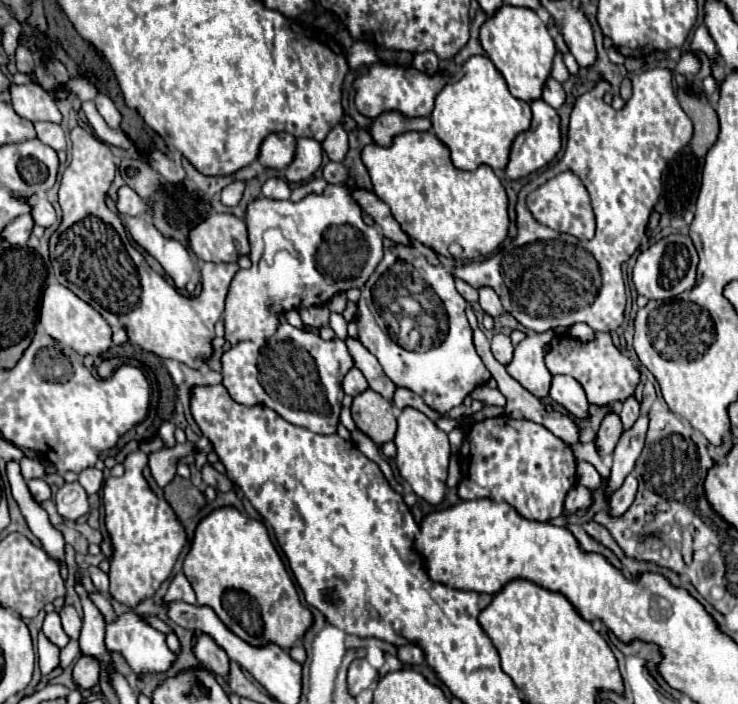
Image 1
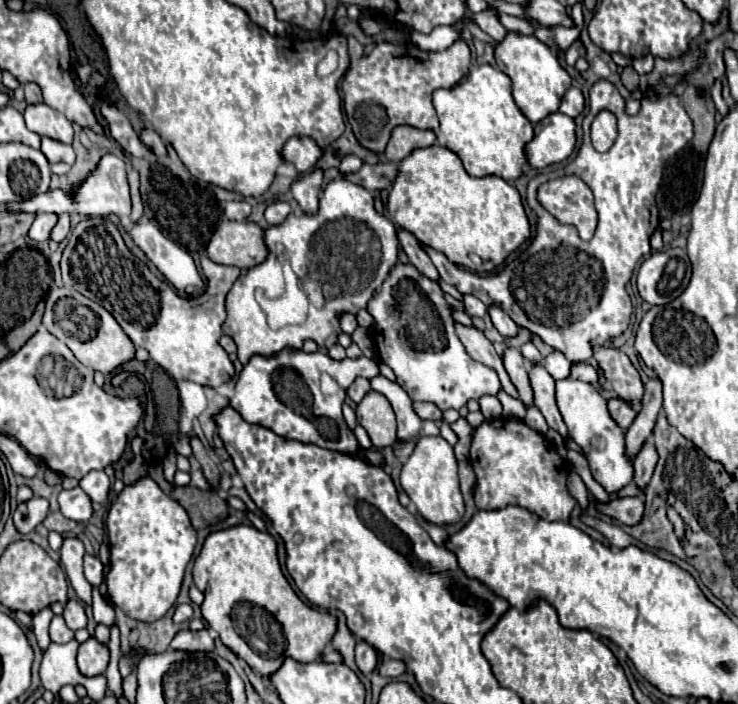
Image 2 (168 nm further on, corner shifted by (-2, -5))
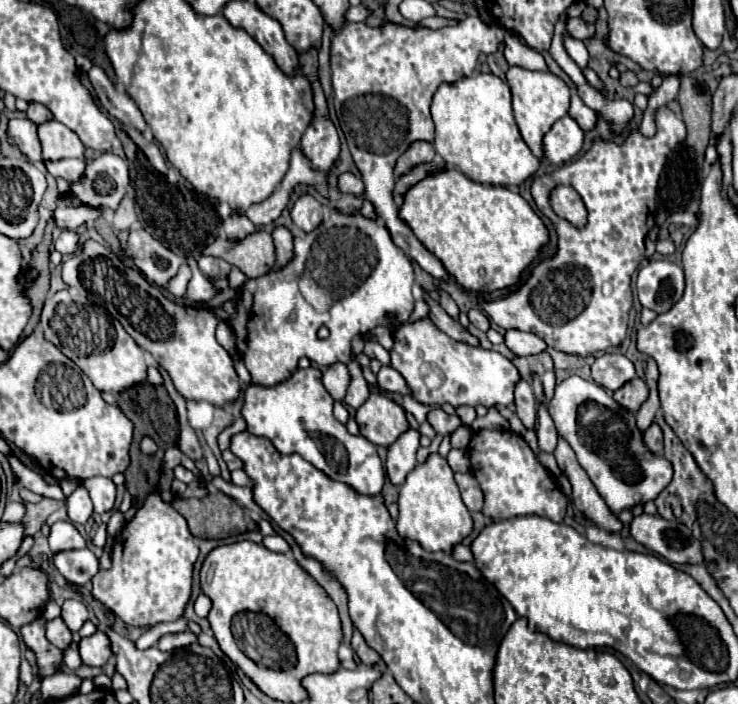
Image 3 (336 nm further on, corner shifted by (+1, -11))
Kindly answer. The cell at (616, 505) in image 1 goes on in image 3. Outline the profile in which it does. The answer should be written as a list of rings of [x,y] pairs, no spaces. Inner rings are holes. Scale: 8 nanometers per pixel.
[[[653,423],[653,425],[645,431],[643,443],[645,443],[645,447],[647,447],[653,455],[661,455],[661,453],[663,453],[663,433],[661,433],[661,429],[657,427],[657,423]]]

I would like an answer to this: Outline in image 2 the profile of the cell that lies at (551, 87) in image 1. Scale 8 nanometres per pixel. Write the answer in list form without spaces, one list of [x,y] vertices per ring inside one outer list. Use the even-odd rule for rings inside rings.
[[[570,87],[570,89],[566,91],[566,95],[562,97],[560,113],[570,115],[570,117],[578,117],[578,115],[584,111],[584,105],[586,105],[586,99],[584,99],[582,91],[580,91],[578,87]]]

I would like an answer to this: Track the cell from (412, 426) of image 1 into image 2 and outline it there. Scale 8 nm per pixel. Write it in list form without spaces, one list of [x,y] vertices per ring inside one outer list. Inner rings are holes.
[[[420,437],[416,443],[414,453],[404,463],[400,473],[400,485],[410,497],[410,501],[416,505],[416,513],[434,525],[454,525],[464,515],[464,499],[460,493],[458,483],[458,469],[456,469],[456,457],[452,445],[438,437]]]

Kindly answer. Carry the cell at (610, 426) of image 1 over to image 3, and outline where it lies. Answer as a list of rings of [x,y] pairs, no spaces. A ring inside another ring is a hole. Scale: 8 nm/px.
[[[635,377],[635,379],[631,379],[629,383],[625,383],[621,389],[617,389],[617,391],[613,393],[613,399],[615,399],[623,409],[627,409],[629,413],[637,413],[639,407],[645,403],[647,395],[649,395],[649,391],[647,391],[645,381],[639,379],[639,377]]]

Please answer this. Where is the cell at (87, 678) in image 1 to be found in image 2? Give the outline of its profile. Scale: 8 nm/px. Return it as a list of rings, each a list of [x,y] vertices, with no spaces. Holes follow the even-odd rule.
[[[90,637],[88,641],[84,641],[78,649],[78,669],[86,677],[104,673],[108,667],[108,659],[110,659],[108,647],[100,643],[96,637]]]

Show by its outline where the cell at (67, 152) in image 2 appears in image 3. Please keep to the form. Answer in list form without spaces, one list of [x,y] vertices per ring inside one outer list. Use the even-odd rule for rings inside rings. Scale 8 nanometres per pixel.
[[[59,159],[59,161],[45,161],[45,167],[47,171],[53,175],[53,177],[61,177],[69,183],[73,183],[81,173],[83,173],[83,167],[85,167],[85,161],[83,159]]]

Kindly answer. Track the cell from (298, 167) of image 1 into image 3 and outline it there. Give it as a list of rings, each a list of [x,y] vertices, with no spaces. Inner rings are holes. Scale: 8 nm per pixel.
[[[309,193],[301,195],[291,209],[293,223],[303,231],[313,231],[323,219],[323,205]]]

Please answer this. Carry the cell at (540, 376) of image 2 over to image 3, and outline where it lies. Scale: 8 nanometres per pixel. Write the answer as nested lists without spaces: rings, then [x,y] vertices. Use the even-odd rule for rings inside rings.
[[[559,435],[557,439],[557,449],[555,449],[555,459],[559,463],[559,467],[563,469],[563,473],[569,477],[571,485],[573,485],[573,503],[575,507],[589,517],[597,527],[607,529],[611,533],[621,531],[623,523],[617,519],[617,515],[603,503],[601,495],[595,491],[595,485],[591,483],[591,479],[587,477],[587,473],[583,471],[583,467],[577,463],[577,457],[571,449],[571,445]]]

